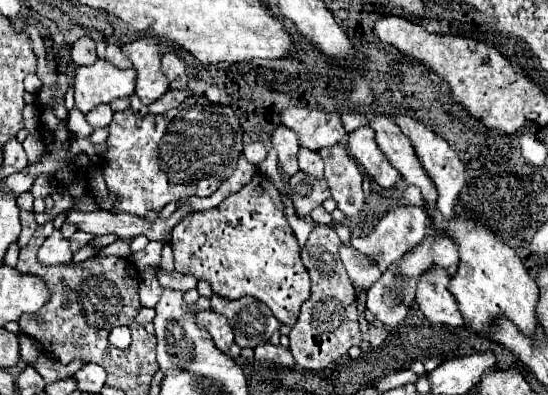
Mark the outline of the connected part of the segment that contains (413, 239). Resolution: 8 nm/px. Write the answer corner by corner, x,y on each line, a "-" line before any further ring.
399,207
399,209
391,209
377,225
377,229
367,235
367,237
351,237
351,245
361,251
361,253
371,253
381,271
387,271
395,261
403,259
409,251
413,251
429,233
429,217
425,215
425,211
421,211
421,207

